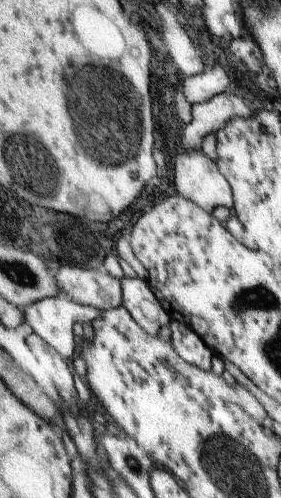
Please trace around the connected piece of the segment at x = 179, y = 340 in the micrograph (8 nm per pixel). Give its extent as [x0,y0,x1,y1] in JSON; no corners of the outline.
[169,320,212,372]

